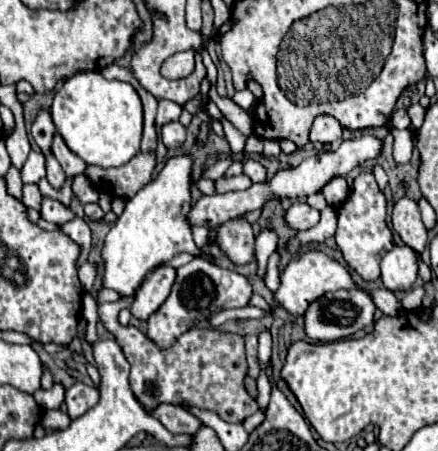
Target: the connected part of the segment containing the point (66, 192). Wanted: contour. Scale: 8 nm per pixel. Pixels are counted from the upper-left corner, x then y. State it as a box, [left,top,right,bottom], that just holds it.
[46,177,73,207]

